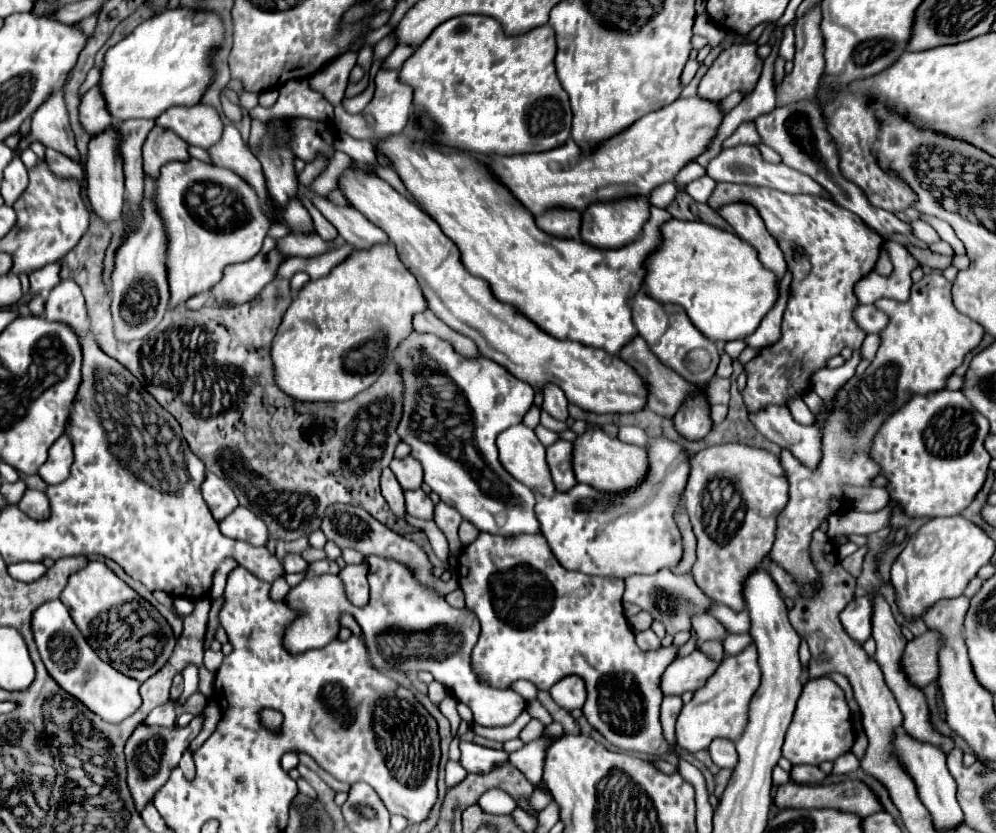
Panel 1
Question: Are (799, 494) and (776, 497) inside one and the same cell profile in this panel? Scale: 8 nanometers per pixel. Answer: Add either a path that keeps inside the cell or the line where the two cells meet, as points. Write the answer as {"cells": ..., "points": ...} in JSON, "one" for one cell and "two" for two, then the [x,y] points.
{"cells":"two","points":[[769,554],[775,541],[778,515],[787,505],[789,499],[788,480],[780,458]]}

